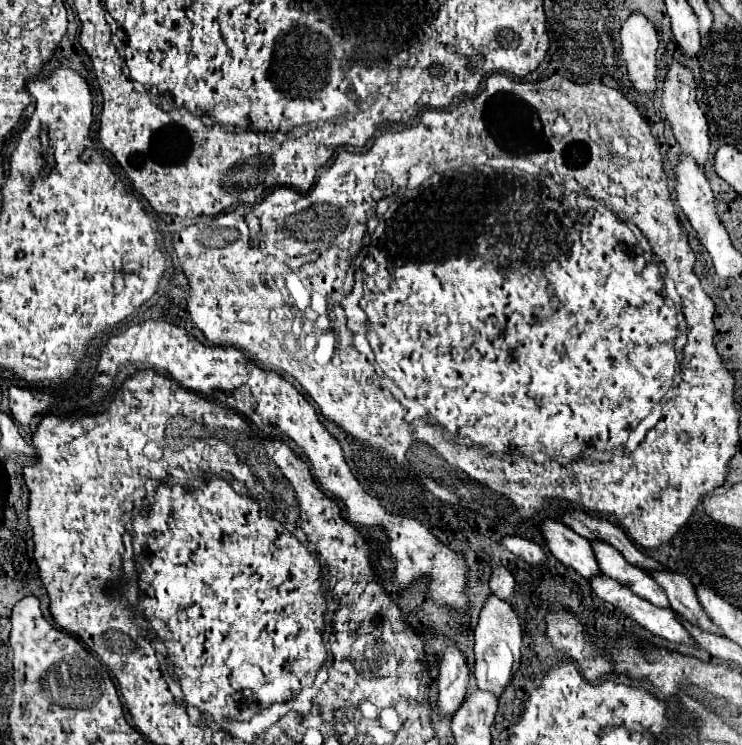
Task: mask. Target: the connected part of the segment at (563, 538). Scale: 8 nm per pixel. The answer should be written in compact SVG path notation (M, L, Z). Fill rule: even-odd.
M544 520L542 534L544 534L544 540L546 540L550 552L562 564L574 568L586 580L592 580L594 576L602 576L598 562L594 558L592 544L588 540L584 540L580 534L576 534L572 528L564 526L562 522Z

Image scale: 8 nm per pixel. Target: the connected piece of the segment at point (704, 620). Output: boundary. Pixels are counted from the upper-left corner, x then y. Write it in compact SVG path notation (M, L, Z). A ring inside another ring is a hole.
M652 572L652 576L654 576L654 580L664 588L664 592L666 592L666 596L668 596L668 600L670 600L670 608L672 608L676 614L680 614L686 622L690 622L690 624L702 628L704 632L724 636L724 634L720 634L720 628L706 616L702 604L698 602L698 596L696 596L694 586L690 584L690 580L688 580L684 574L678 574L678 572Z

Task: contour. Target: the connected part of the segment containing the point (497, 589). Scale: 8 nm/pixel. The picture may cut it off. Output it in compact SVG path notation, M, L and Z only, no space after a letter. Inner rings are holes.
M500 566L492 572L492 578L490 578L490 590L504 602L512 602L514 598L514 588L516 588L516 582L512 578L512 574Z

